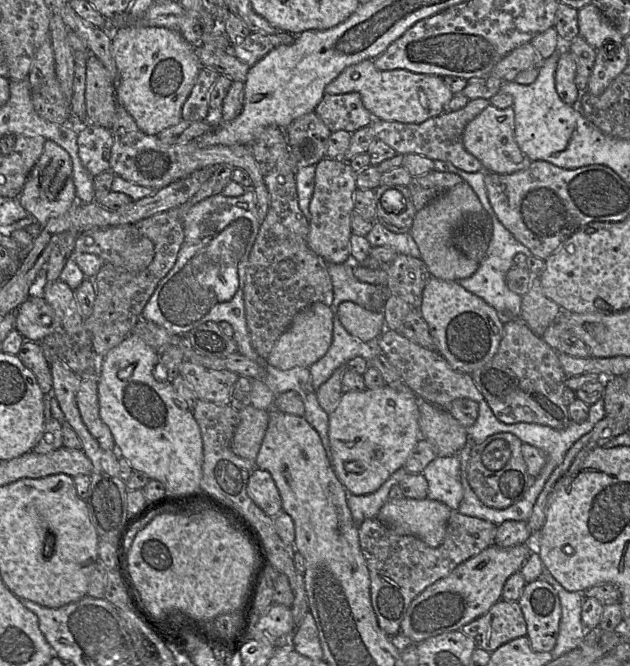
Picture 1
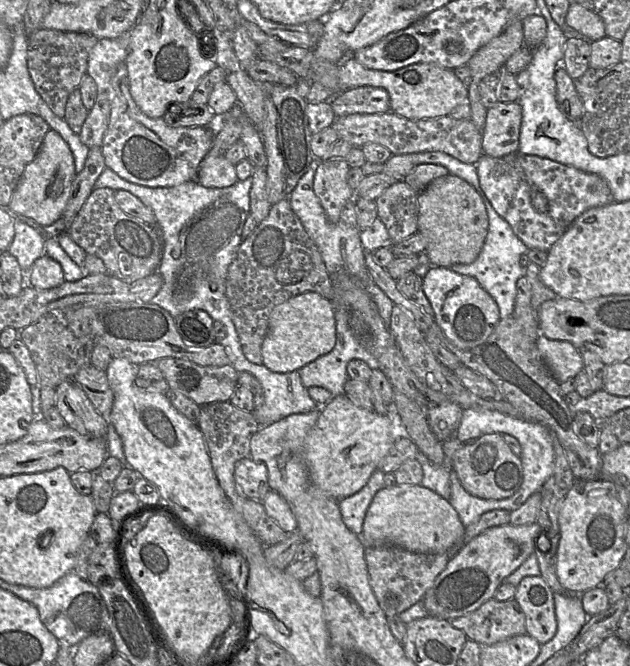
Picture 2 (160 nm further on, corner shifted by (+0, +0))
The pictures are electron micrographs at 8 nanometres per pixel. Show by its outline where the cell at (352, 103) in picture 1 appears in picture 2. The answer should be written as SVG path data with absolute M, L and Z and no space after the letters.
M359 86L340 92L330 101L336 117L355 113L379 114L390 111L390 99L383 88Z

